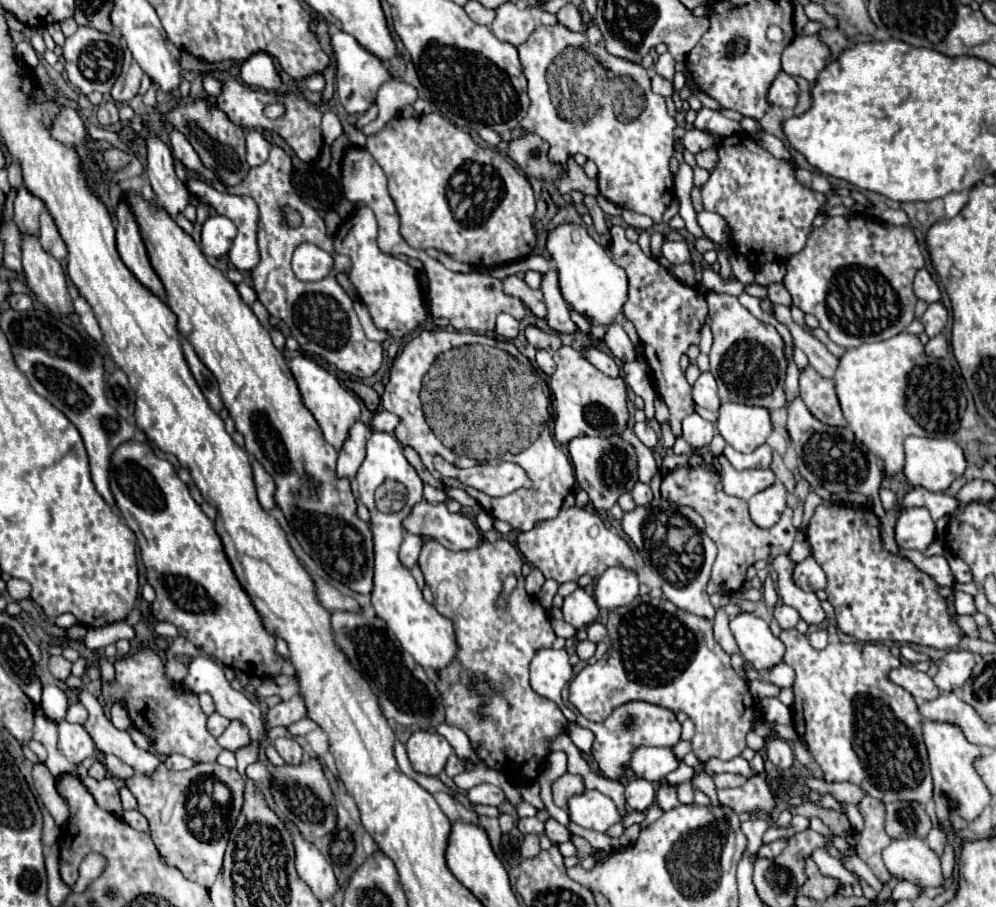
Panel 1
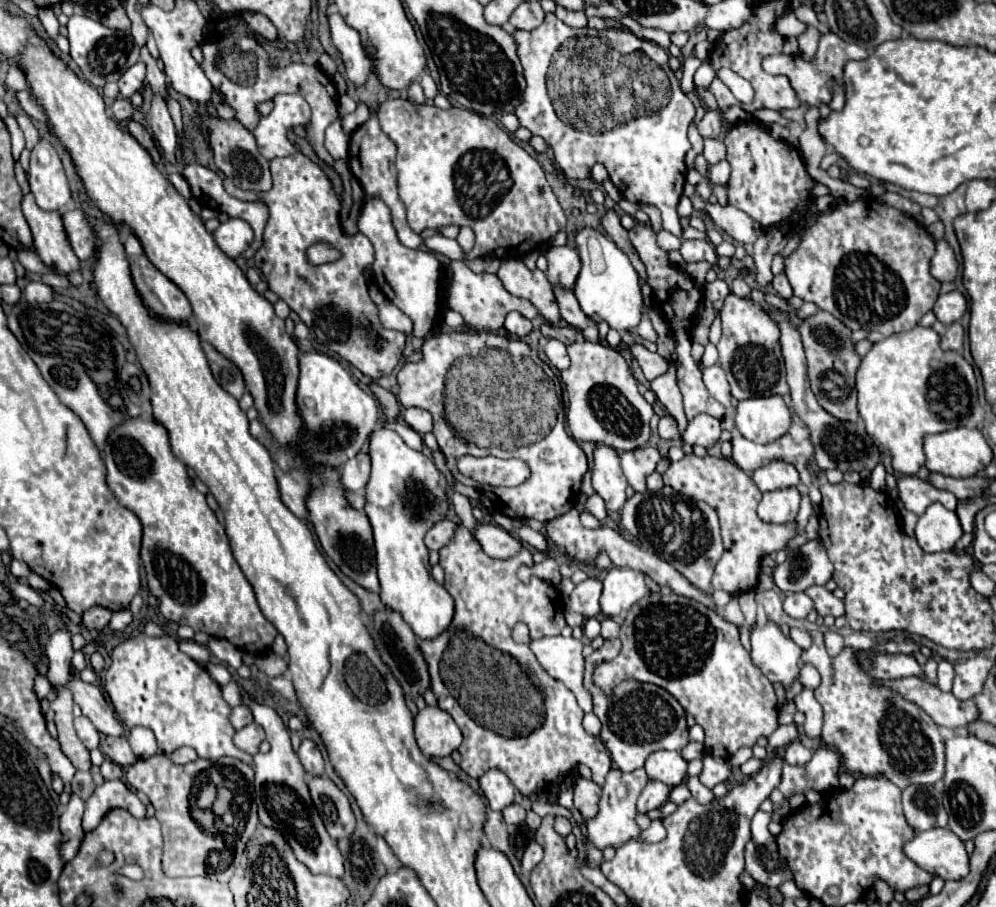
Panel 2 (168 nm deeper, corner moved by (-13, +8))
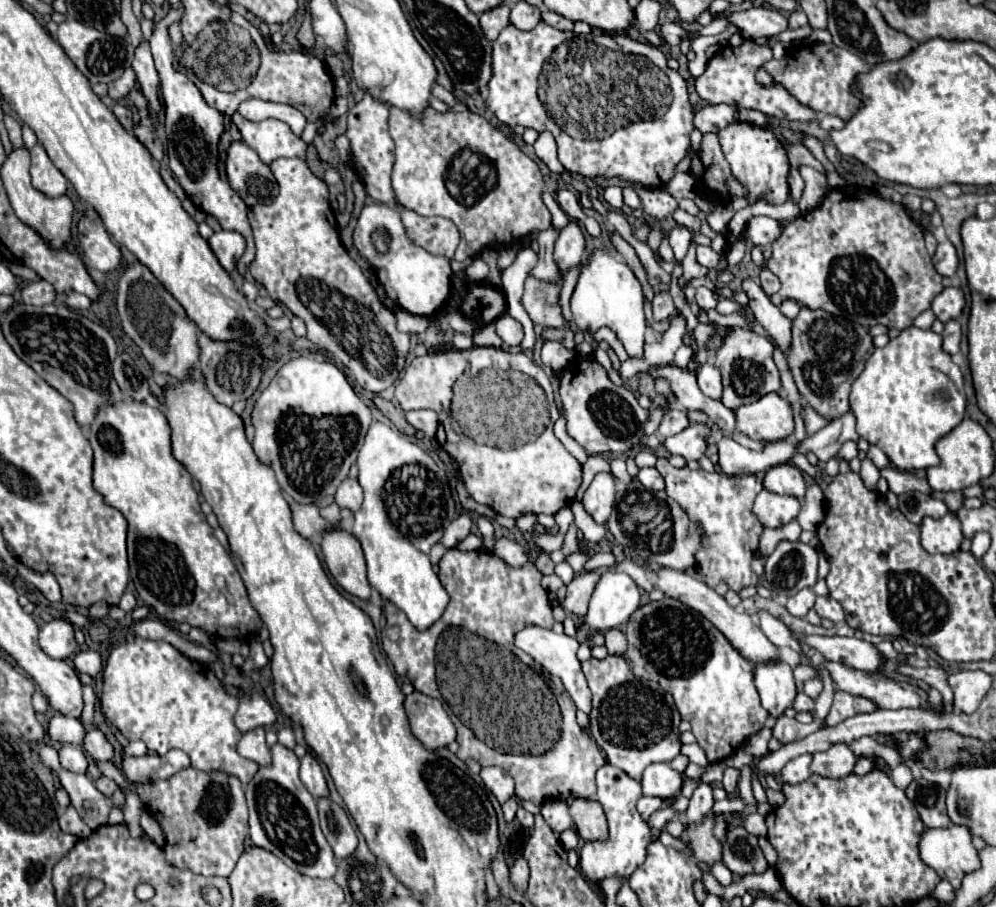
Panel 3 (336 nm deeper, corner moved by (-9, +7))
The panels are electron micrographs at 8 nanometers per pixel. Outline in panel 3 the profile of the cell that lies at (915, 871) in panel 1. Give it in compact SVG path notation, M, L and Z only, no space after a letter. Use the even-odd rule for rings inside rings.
M952 825L946 829L926 829L918 843L920 859L932 867L942 879L948 879L954 889L962 877L980 867L978 853L972 845L968 827Z

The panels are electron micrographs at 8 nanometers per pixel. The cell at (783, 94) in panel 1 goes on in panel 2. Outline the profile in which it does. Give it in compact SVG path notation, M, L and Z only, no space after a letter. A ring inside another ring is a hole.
M822 34L820 38L820 48L816 50L812 60L804 60L802 56L786 56L786 54L778 54L778 56L768 56L762 66L768 74L782 74L790 80L792 88L796 90L800 102L808 104L808 106L820 106L820 104L830 104L832 100L832 90L828 86L830 80L836 80L842 86L842 72L846 62L850 60L864 60L868 58L870 52L864 48L856 48L856 44L848 44L844 40L840 40L836 34Z

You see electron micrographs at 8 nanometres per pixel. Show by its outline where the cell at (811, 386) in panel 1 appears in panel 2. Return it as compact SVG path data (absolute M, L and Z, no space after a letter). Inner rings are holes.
M818 310L816 314L802 320L800 336L802 336L804 350L806 350L810 386L812 386L812 392L814 392L818 404L838 420L856 422L858 410L856 410L854 376L860 366L860 356L856 352L856 344L852 342L850 328L846 328L830 312Z

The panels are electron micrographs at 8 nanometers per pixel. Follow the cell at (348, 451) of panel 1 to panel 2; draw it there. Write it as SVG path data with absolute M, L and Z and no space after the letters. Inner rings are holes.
M360 452L352 460L348 460L348 464L342 468L340 484L344 490L356 492L366 486L368 478L370 478L370 460L368 460L368 454Z

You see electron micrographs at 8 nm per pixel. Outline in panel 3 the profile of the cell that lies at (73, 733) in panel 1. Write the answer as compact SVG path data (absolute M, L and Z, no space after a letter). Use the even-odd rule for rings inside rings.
M60 713L52 715L50 717L50 723L48 723L48 735L52 741L58 741L58 743L70 743L70 745L82 745L84 741L84 725L80 719L76 717L64 717Z

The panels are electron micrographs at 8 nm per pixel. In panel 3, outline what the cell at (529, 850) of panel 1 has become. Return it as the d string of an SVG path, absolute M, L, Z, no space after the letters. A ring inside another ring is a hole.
M518 857L516 863L510 867L510 879L512 883L518 887L518 891L526 891L528 887L528 875L530 875L530 867L528 867L528 861L524 857Z

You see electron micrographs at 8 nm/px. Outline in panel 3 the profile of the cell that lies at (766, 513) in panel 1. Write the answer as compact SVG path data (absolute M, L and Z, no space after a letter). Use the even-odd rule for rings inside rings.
M762 489L754 501L752 513L758 517L764 527L780 527L796 519L800 511L800 501L796 497L778 495Z

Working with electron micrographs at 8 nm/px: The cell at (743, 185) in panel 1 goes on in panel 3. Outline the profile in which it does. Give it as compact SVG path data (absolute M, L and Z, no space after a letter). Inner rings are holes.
M736 121L728 127L724 127L718 133L718 139L720 139L726 161L730 163L732 175L748 191L746 199L750 205L754 205L760 199L766 199L766 203L770 203L770 205L782 205L790 199L788 181L786 181L788 171L790 171L788 155L786 155L784 145L774 137L774 133L770 129L752 127L750 123Z

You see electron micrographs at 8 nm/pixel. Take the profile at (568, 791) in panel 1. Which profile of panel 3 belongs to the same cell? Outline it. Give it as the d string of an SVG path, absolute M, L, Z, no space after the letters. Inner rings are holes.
M574 799L570 803L570 815L576 823L578 835L584 841L596 841L608 837L608 825L602 805L596 799Z

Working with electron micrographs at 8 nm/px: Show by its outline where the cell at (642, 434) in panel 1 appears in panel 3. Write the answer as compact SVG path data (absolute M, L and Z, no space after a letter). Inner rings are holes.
M670 407L668 413L664 413L664 421L660 423L660 429L658 429L658 435L660 437L670 437L670 435L676 435L680 433L682 429L688 427L688 419L686 419L686 413L682 409L676 409L676 407Z

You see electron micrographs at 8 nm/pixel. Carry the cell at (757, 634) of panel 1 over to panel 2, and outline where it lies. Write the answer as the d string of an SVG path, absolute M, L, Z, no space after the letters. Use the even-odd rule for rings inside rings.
M772 622L756 626L750 634L752 662L770 682L780 682L786 690L792 686L800 672L802 648L786 638L780 628Z

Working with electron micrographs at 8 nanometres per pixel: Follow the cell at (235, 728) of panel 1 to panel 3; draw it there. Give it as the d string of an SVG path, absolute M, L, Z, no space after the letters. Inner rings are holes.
M256 727L248 733L244 733L242 739L238 741L238 753L246 759L256 761L258 765L268 765L270 763L270 749L266 747L266 741L264 741L264 729Z

